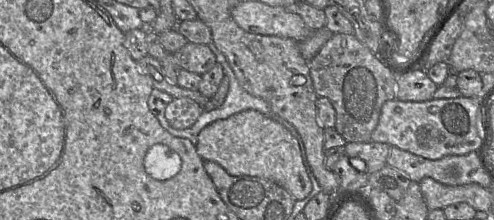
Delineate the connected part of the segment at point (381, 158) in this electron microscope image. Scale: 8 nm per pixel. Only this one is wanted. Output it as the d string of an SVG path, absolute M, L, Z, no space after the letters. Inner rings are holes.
M350 142L342 148L343 153L351 161L353 167L359 171L364 171L371 175L381 170L386 165L386 160L391 146L379 142ZM355 161L363 161L363 166L356 168Z

